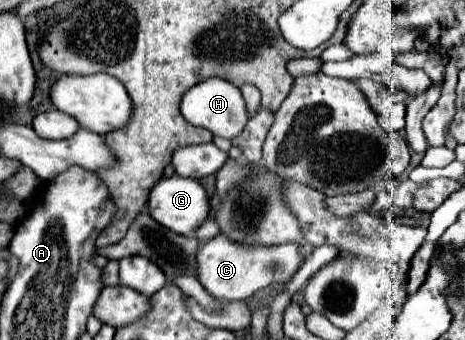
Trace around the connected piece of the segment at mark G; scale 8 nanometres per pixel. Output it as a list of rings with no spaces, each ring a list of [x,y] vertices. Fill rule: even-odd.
[[[173,175],[169,179],[163,177],[149,193],[149,213],[153,215],[153,219],[157,219],[157,223],[181,235],[193,235],[193,231],[209,217],[209,209],[211,207],[207,191],[197,179],[179,177],[179,175]]]

